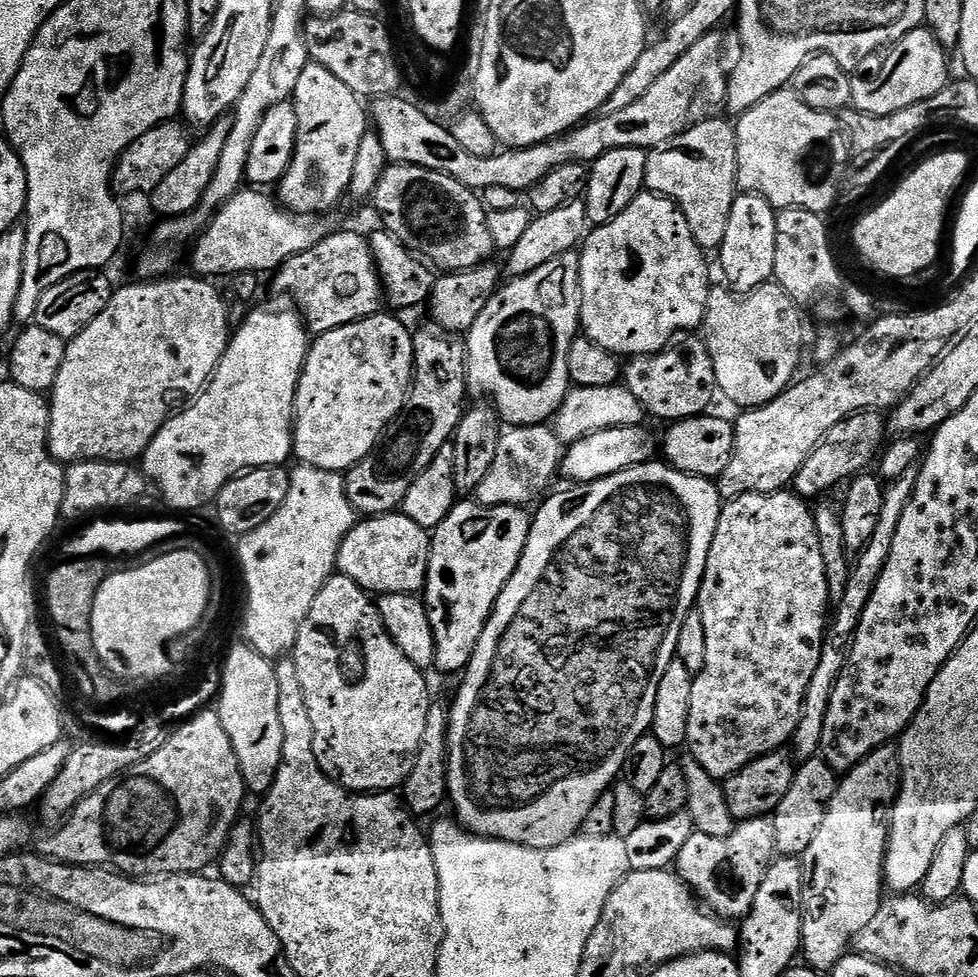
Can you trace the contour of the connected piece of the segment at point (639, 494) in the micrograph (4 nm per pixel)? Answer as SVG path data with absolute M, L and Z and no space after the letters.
M667 462L656 463L639 464L589 484L568 486L572 488L565 492L553 491L532 516L526 550L510 582L506 582L502 594L498 594L498 602L486 622L486 630L482 630L482 638L478 638L478 646L468 667L462 673L464 681L448 713L447 799L450 804L452 800L452 808L456 811L454 816L460 827L467 828L476 836L489 836L492 840L531 848L549 848L566 842L583 829L584 819L600 795L615 785L623 768L625 771L638 738L651 729L658 682L662 682L666 666L670 666L676 655L678 630L682 630L686 614L697 607L700 599L700 583L706 570L710 542L714 542L714 530L718 530L722 507L720 489L709 477L691 476Z

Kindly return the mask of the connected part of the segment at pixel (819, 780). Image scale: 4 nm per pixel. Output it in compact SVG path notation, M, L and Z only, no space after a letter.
M822 758L803 761L796 768L790 790L786 790L786 798L778 802L776 811L770 819L774 822L774 842L780 856L803 857L806 846L818 834L818 826L822 826L822 818L826 818L828 803L834 798L838 774Z

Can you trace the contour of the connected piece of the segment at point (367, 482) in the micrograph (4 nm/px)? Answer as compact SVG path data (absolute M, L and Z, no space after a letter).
M435 326L427 327L415 329L412 332L414 375L404 411L389 424L375 450L366 458L362 458L362 462L358 462L354 467L348 469L346 473L344 482L346 494L356 507L357 513L363 514L365 517L392 514L403 505L406 490L410 490L414 478L418 478L418 474L422 474L422 470L426 470L426 466L430 466L430 462L434 462L434 454L438 454L438 450L442 450L442 446L450 443L458 422L464 417L466 411L464 396L469 395L469 390L467 381L468 353L465 341Z

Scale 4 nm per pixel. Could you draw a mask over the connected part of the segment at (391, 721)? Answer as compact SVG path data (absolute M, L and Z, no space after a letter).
M334 574L318 590L306 622L298 630L296 646L290 659L298 666L298 679L306 693L310 722L314 722L314 758L329 778L349 792L391 792L399 789L418 758L422 734L426 731L426 714L434 703L428 697L425 673L402 654L384 629L379 603L358 582Z

